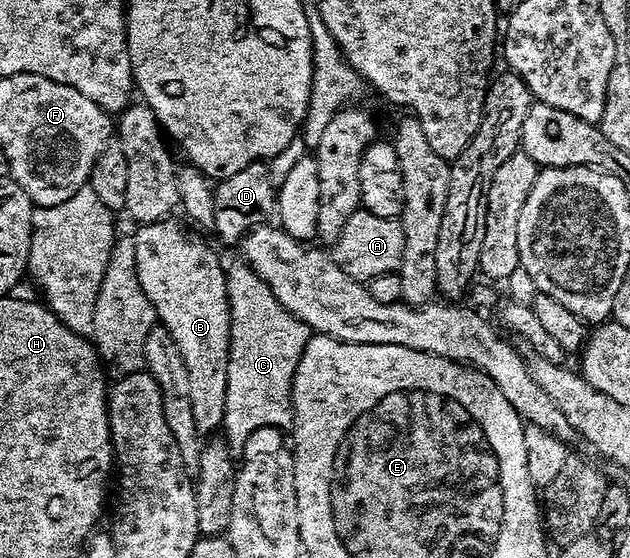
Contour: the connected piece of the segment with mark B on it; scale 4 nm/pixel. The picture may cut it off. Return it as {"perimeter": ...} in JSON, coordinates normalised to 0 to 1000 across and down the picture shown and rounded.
{"perimeter":[[[276,391],[224,401],[219,416],[211,416],[216,489],[233,545],[243,563],[244,557],[251,563],[249,577],[273,597],[273,611],[286,624],[292,654],[298,654],[311,769],[316,776],[329,776],[352,765],[362,697],[365,534],[359,523],[360,480],[346,466],[344,453],[313,421],[313,412],[303,410],[287,391]]]}

